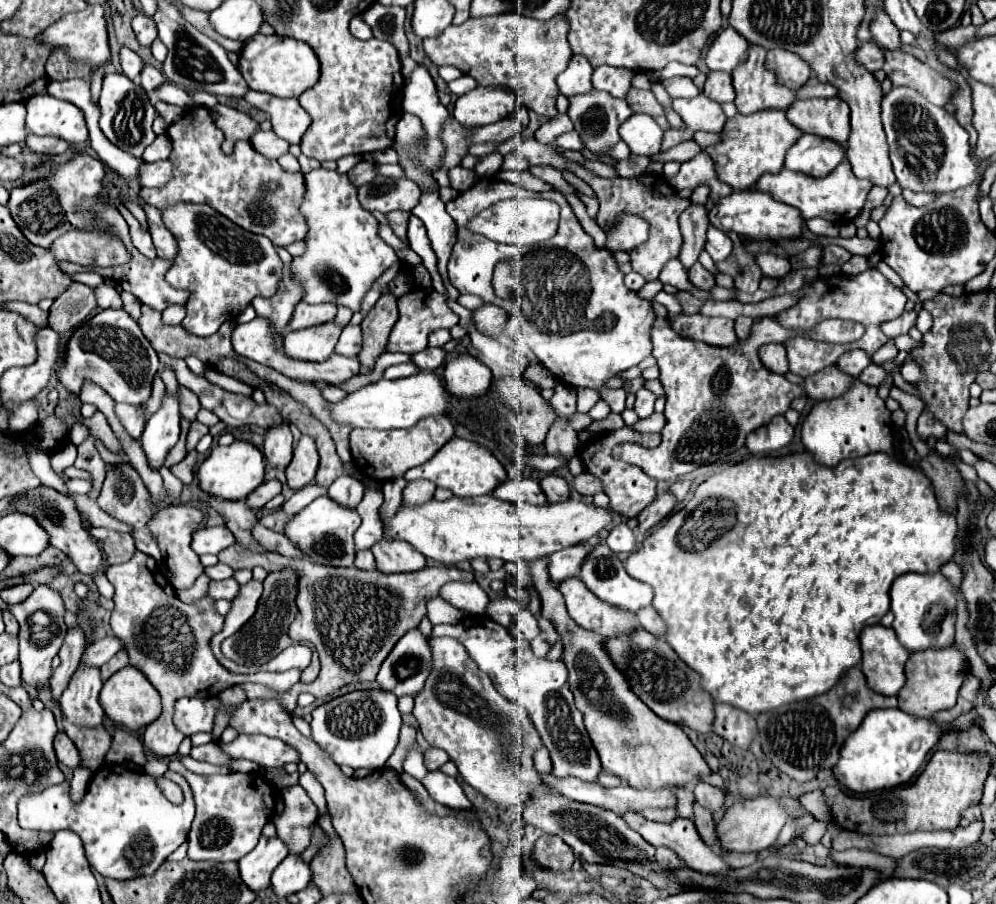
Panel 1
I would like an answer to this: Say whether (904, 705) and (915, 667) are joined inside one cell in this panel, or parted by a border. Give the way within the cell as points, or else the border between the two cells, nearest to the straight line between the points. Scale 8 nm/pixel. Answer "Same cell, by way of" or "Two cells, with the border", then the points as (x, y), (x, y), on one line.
Same cell, by way of (910, 688)

